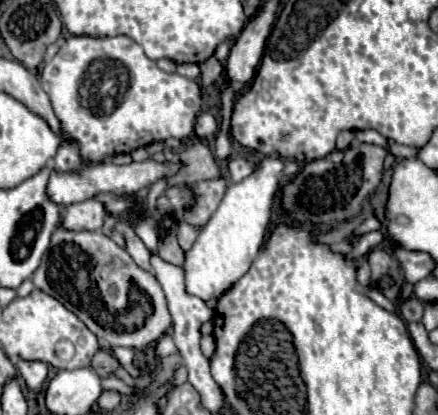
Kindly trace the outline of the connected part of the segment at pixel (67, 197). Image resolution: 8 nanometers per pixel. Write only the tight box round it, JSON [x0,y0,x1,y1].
[48,158,182,206]

